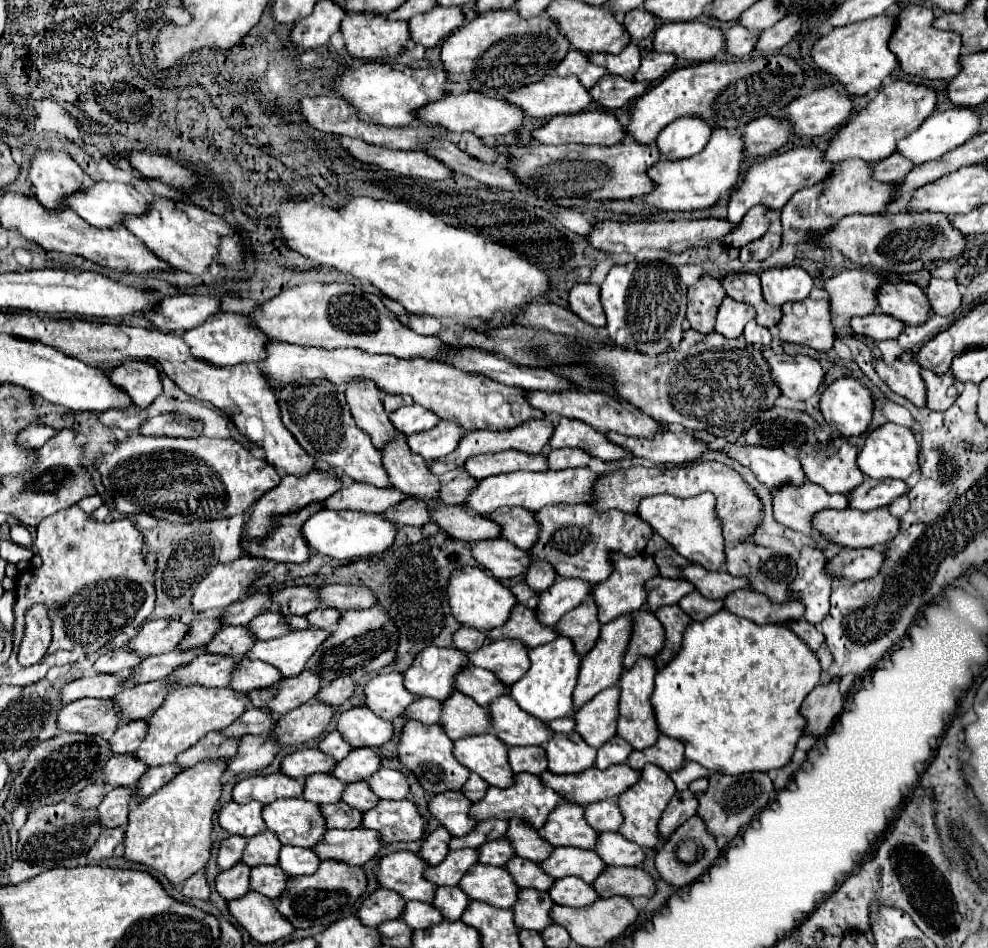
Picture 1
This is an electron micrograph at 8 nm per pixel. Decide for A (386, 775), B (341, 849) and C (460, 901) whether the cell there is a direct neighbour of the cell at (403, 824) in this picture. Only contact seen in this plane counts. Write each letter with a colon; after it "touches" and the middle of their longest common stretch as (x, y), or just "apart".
A: touches (394, 799)
B: touches (375, 830)
C: apart

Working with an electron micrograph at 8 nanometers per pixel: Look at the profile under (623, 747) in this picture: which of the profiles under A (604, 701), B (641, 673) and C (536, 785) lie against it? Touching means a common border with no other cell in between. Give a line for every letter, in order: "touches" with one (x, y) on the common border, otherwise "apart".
A: touches (606, 741)
B: touches (625, 740)
C: apart

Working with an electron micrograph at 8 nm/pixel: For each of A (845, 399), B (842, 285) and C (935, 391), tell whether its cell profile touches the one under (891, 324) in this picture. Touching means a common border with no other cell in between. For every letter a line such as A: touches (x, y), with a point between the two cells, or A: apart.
A: apart
B: touches (864, 315)
C: apart

